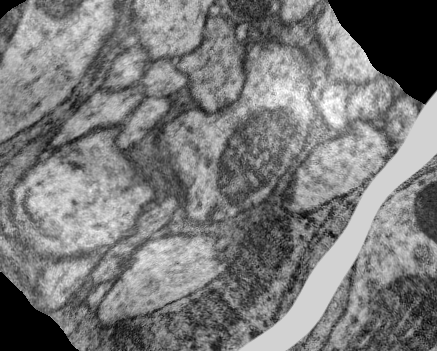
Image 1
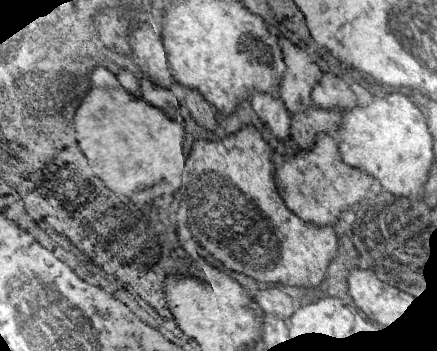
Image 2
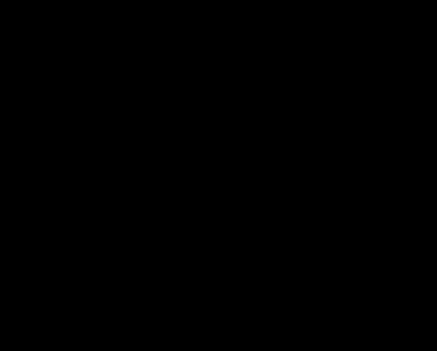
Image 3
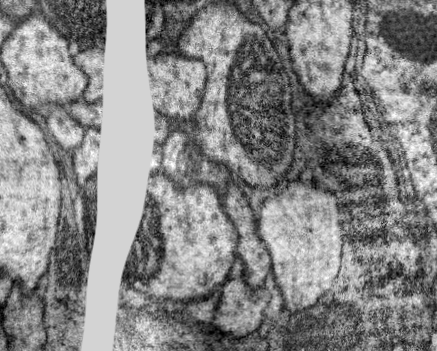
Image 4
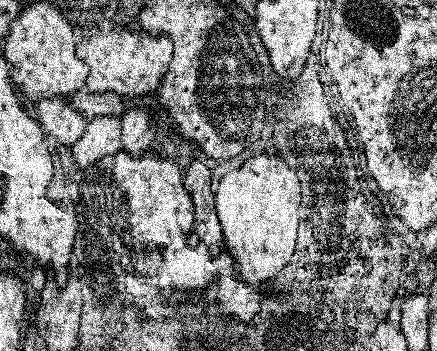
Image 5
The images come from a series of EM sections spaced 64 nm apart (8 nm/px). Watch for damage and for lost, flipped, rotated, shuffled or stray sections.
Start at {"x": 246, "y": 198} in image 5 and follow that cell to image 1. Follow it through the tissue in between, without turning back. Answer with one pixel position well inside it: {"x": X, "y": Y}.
{"x": 171, "y": 267}

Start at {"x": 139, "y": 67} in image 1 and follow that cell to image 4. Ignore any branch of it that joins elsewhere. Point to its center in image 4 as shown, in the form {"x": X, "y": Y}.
{"x": 63, "y": 129}

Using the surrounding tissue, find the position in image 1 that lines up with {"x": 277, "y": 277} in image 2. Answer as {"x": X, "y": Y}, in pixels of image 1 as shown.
{"x": 311, "y": 101}

